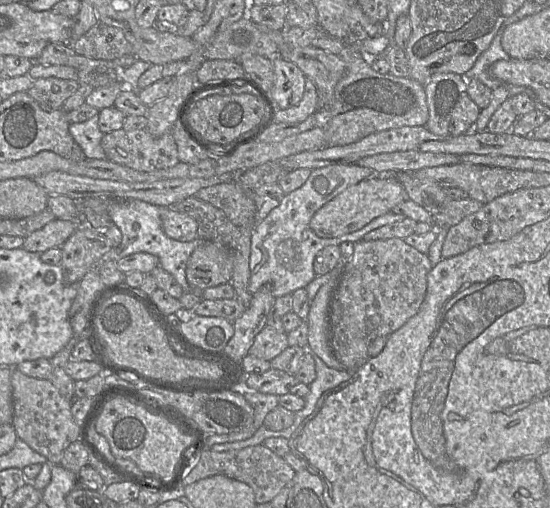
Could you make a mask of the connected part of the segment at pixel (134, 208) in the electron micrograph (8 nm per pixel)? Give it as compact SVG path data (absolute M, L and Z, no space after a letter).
M112 200L109 203L108 215L120 229L122 241L119 246L105 253L101 258L101 262L118 261L138 252L153 254L158 257L159 265L179 283L184 293L201 297L203 290L192 288L186 278L186 265L199 242L198 240L181 242L168 237L162 229L160 207L141 200Z

